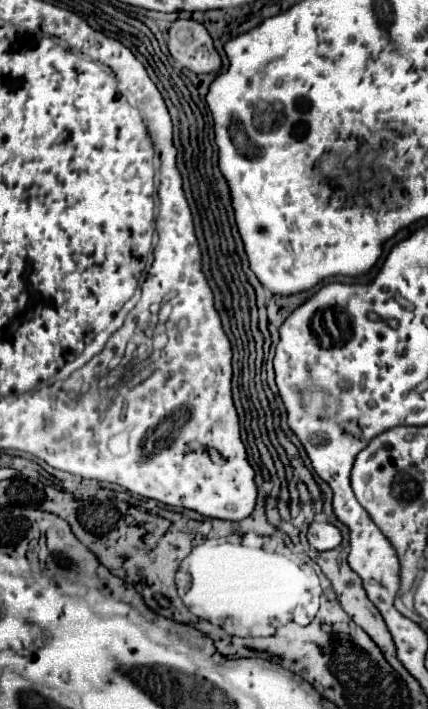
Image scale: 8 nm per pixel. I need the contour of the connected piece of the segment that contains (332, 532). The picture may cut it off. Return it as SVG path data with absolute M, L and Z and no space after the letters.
M312 522L310 528L308 528L308 542L318 552L334 550L334 548L338 548L342 544L342 532L334 524Z

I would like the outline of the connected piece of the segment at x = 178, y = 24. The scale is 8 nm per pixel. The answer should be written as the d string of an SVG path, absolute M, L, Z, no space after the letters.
M176 20L170 24L168 50L184 68L196 74L210 74L222 68L208 30L196 20Z

